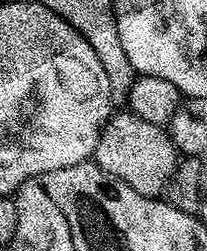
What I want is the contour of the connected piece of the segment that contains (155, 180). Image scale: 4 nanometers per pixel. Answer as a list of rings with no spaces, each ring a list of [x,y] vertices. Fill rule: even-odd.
[[[130,112],[113,113],[98,136],[94,161],[110,176],[130,184],[134,192],[147,198],[161,197],[178,165],[178,151],[165,127],[150,124]]]

